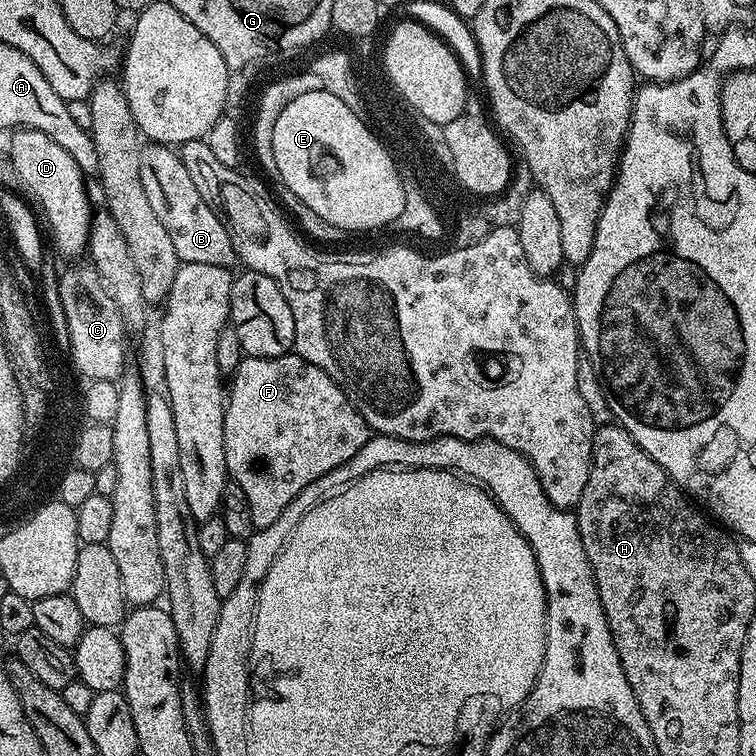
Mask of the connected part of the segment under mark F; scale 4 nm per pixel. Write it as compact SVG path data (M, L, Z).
M295 354L279 356L278 358L244 356L235 372L231 373L230 387L226 392L224 406L226 466L230 479L238 482L238 486L242 486L242 490L246 493L246 502L250 502L250 514L254 518L256 529L265 528L270 526L270 522L275 522L278 519L278 514L282 514L282 510L286 510L286 506L290 506L290 502L294 502L294 498L298 498L298 494L302 490L306 490L306 486L310 486L310 482L322 478L322 474L334 470L334 466L342 466L342 462L354 458L354 454L358 454L358 450L362 450L362 446L366 446L369 435L368 423L364 421L362 414L358 414L358 410L350 402L350 398L346 398L346 394L332 381L330 374L318 370L318 366L306 362L301 356Z

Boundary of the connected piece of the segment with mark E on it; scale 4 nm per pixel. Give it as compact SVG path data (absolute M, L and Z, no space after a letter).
M324 89L299 95L282 110L274 125L273 154L272 164L281 182L325 225L346 222L352 228L364 228L371 233L376 228L389 226L402 214L402 182L385 142L340 98Z

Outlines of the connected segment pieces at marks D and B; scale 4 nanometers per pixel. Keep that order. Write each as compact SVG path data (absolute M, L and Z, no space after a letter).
M25 126L13 131L11 136L12 141L6 146L10 168L16 171L29 198L44 207L43 219L50 229L50 240L52 232L58 251L66 256L76 256L72 258L83 257L88 247L94 211L94 205L88 201L88 188L84 185L86 173L80 169L78 162L74 162L74 158L70 158L70 154L66 154L66 150L62 150L62 146L58 146L58 142L54 142L54 138L46 138L46 134L38 130Z
M150 142L141 147L141 154L142 186L145 187L146 198L165 227L181 263L207 262L210 265L233 267L237 258L228 227L198 192L179 153L169 145Z

